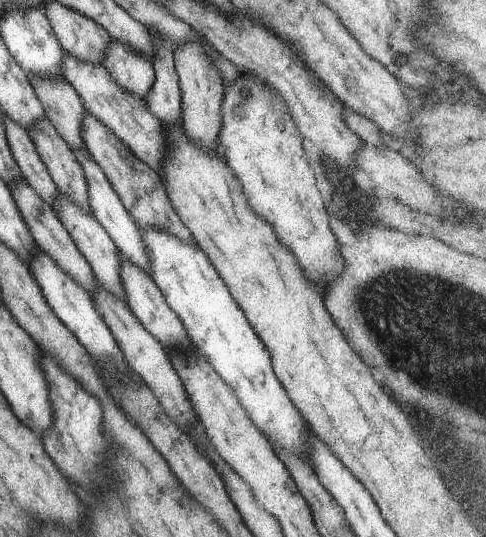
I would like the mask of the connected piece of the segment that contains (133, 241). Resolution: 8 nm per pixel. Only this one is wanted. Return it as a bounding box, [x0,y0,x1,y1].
[73,149,149,274]

